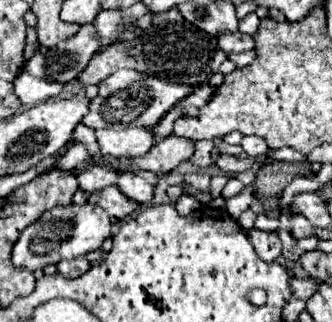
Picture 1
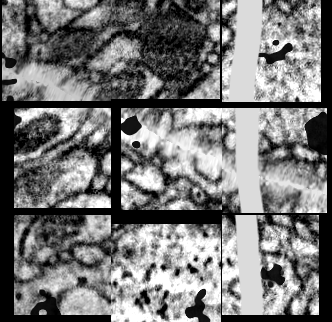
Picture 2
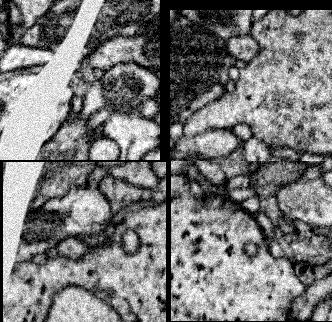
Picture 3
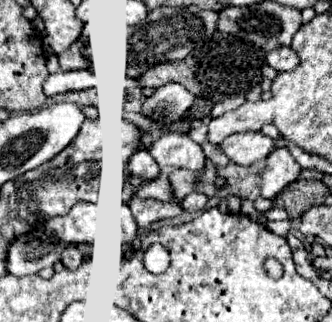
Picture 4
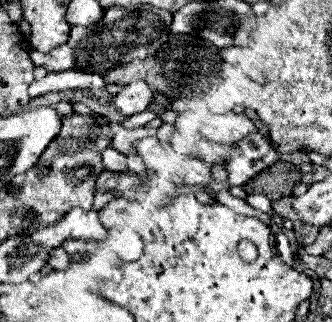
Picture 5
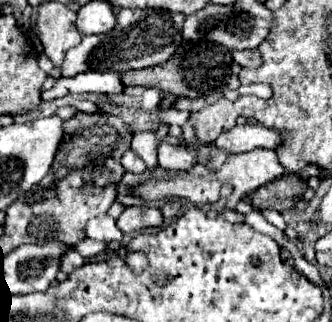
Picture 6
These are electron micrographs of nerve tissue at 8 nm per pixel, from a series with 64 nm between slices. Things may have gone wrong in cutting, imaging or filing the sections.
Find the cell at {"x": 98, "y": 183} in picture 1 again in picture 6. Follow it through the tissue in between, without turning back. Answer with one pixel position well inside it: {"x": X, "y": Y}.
{"x": 132, "y": 162}

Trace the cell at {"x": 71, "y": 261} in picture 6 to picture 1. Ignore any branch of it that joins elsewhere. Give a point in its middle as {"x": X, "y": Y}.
{"x": 72, "y": 270}

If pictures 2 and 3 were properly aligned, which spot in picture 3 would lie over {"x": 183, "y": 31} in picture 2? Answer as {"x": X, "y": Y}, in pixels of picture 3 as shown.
{"x": 202, "y": 43}

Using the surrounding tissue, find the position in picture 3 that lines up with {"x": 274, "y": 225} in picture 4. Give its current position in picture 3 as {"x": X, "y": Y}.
{"x": 249, "y": 206}

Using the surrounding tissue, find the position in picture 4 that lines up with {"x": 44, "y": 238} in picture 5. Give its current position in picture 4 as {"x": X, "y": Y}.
{"x": 52, "y": 234}

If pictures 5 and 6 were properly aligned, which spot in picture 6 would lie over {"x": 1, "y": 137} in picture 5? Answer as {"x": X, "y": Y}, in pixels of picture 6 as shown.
{"x": 16, "y": 144}

